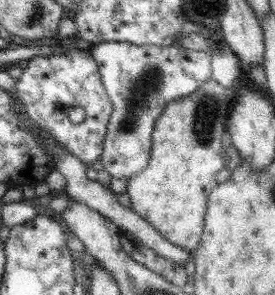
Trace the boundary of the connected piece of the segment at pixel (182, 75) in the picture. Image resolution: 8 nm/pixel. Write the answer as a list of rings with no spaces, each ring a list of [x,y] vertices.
[[[104,42],[91,46],[102,73],[102,80],[113,103],[111,121],[99,167],[112,179],[135,178],[148,166],[154,123],[166,103],[191,96],[211,79],[210,57],[216,52],[192,51],[180,46],[136,45],[128,42]]]

